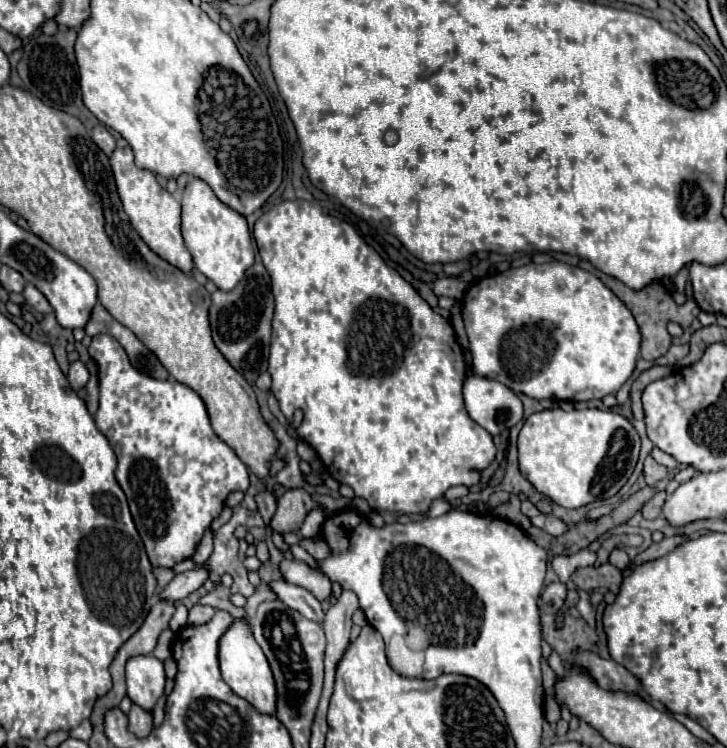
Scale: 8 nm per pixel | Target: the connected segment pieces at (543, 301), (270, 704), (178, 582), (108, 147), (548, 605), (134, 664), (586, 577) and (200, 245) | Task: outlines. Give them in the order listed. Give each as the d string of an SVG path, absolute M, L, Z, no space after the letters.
M547 262L547 264L527 264L518 268L509 268L504 272L489 274L478 281L472 283L463 298L461 304L461 316L465 322L465 332L469 338L469 352L473 358L473 372L485 378L499 380L507 384L513 392L527 394L531 398L555 398L555 400L569 400L569 402L585 402L585 400L595 400L595 398L605 398L607 394L619 392L619 388L631 378L635 370L635 362L639 358L639 344L641 344L641 334L637 328L637 322L633 320L633 314L625 304L605 288L605 284L591 272L585 272L577 266L569 266L565 262Z
M235 620L233 626L223 634L219 642L219 664L223 680L231 686L231 690L241 696L243 700L249 700L249 704L261 712L273 716L277 710L277 688L273 680L273 672L269 668L269 662L265 654L261 652L259 644L255 642L249 626L243 620Z
M203 564L195 566L193 570L189 572L183 572L183 574L177 574L171 584L159 594L159 598L163 600L171 600L171 602L179 602L183 598L187 598L191 592L199 590L205 580L209 578L209 568L205 568Z
M99 124L99 126L93 128L91 138L93 138L93 142L95 142L107 156L113 154L113 150L115 150L115 138L107 132L107 128L105 128L103 124Z
M553 582L541 594L541 612L557 614L567 596L567 586L563 582Z
M135 656L127 662L127 696L133 704L141 704L145 712L153 712L163 688L165 672L161 660L155 656Z
M603 564L599 568L577 568L575 574L571 576L573 584L579 588L579 590L585 590L585 592L593 592L595 588L607 588L611 592L619 592L619 586L623 582L623 576L621 576L621 570L611 566L611 564Z
M199 178L187 184L185 194L181 198L181 206L183 206L181 230L183 230L185 244L193 256L195 268L201 274L205 274L219 290L223 292L233 290L239 284L241 276L245 276L245 272L255 262L255 250L251 244L249 224L245 216L229 208L227 204L223 204L213 194L209 184L205 184Z

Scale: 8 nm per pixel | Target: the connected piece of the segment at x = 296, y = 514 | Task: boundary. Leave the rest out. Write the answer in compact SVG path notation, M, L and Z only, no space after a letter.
M289 490L279 498L279 506L271 520L271 528L279 534L299 532L307 514L319 506L321 504L315 502L305 490Z

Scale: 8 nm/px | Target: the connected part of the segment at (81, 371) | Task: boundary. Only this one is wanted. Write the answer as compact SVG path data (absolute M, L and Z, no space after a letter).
M77 360L77 362L71 364L71 370L69 370L67 378L69 378L71 388L73 388L73 390L79 390L79 388L83 388L83 386L87 384L87 380L89 380L89 372L87 372L85 364L83 364L81 360Z

